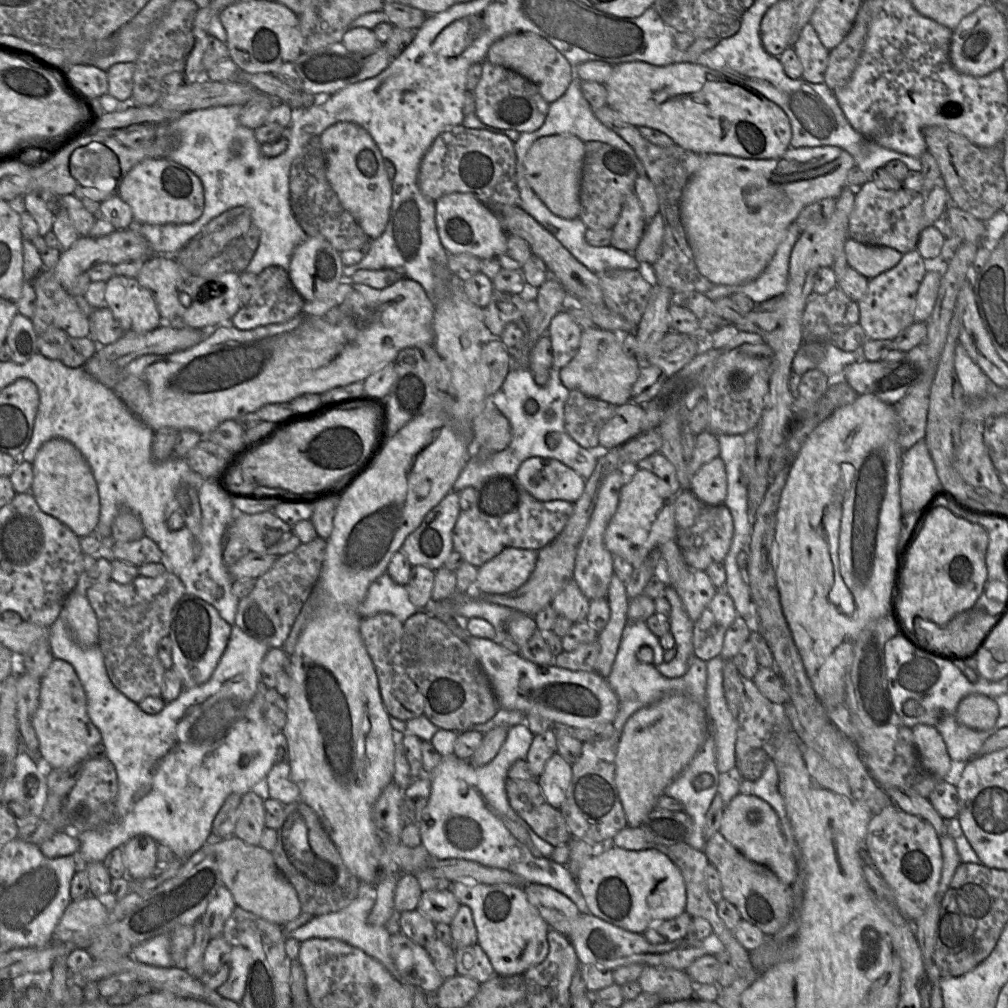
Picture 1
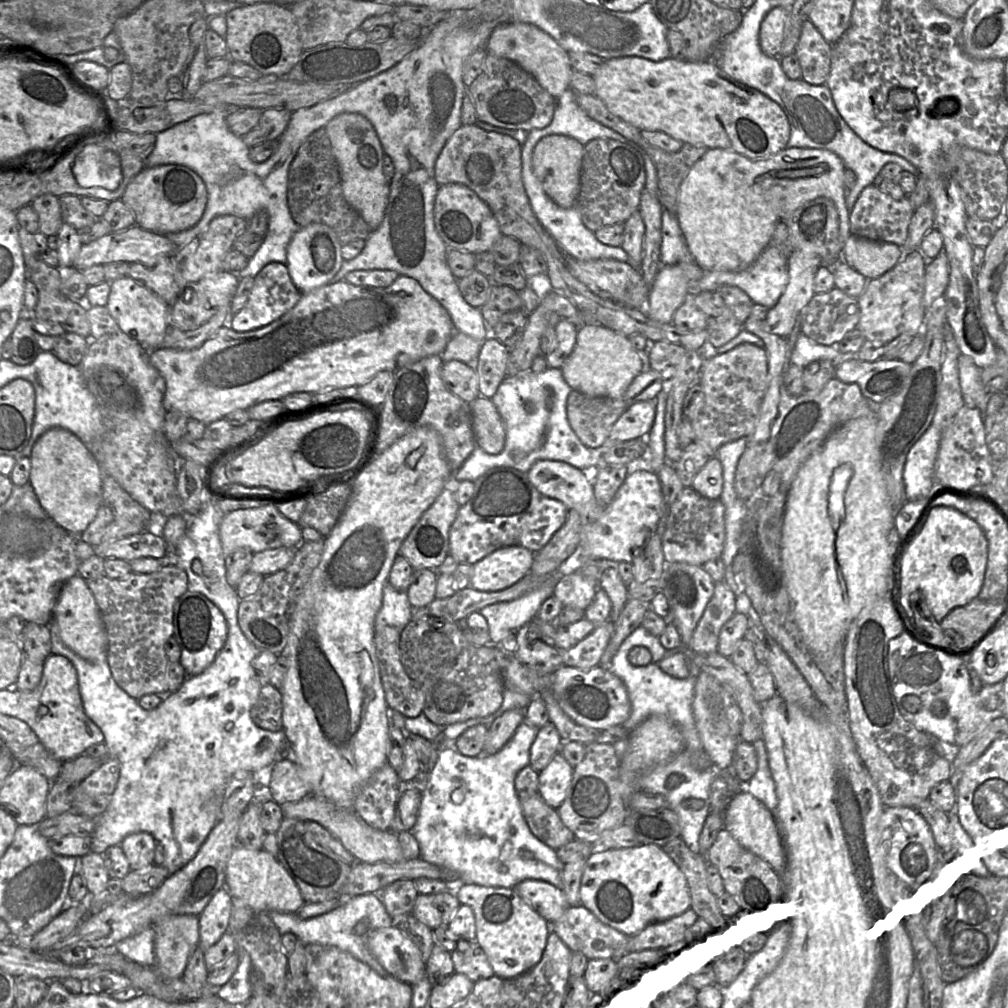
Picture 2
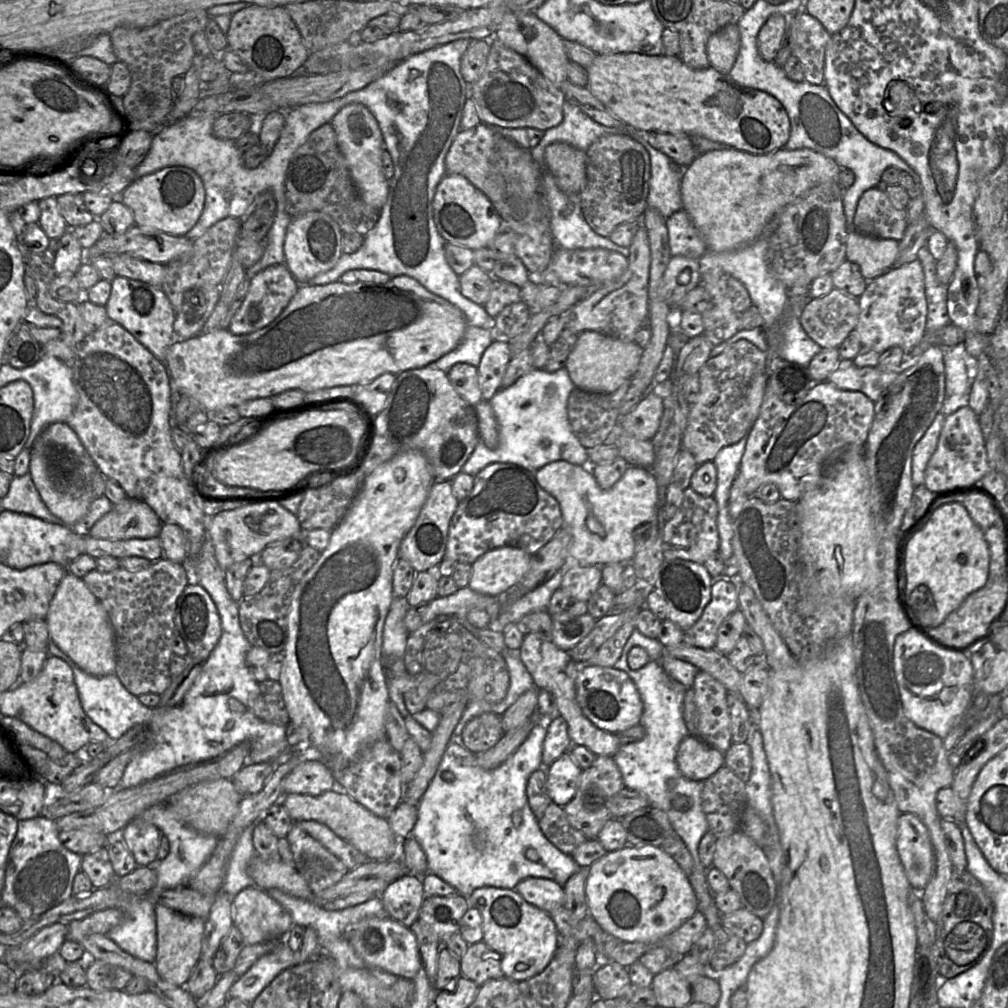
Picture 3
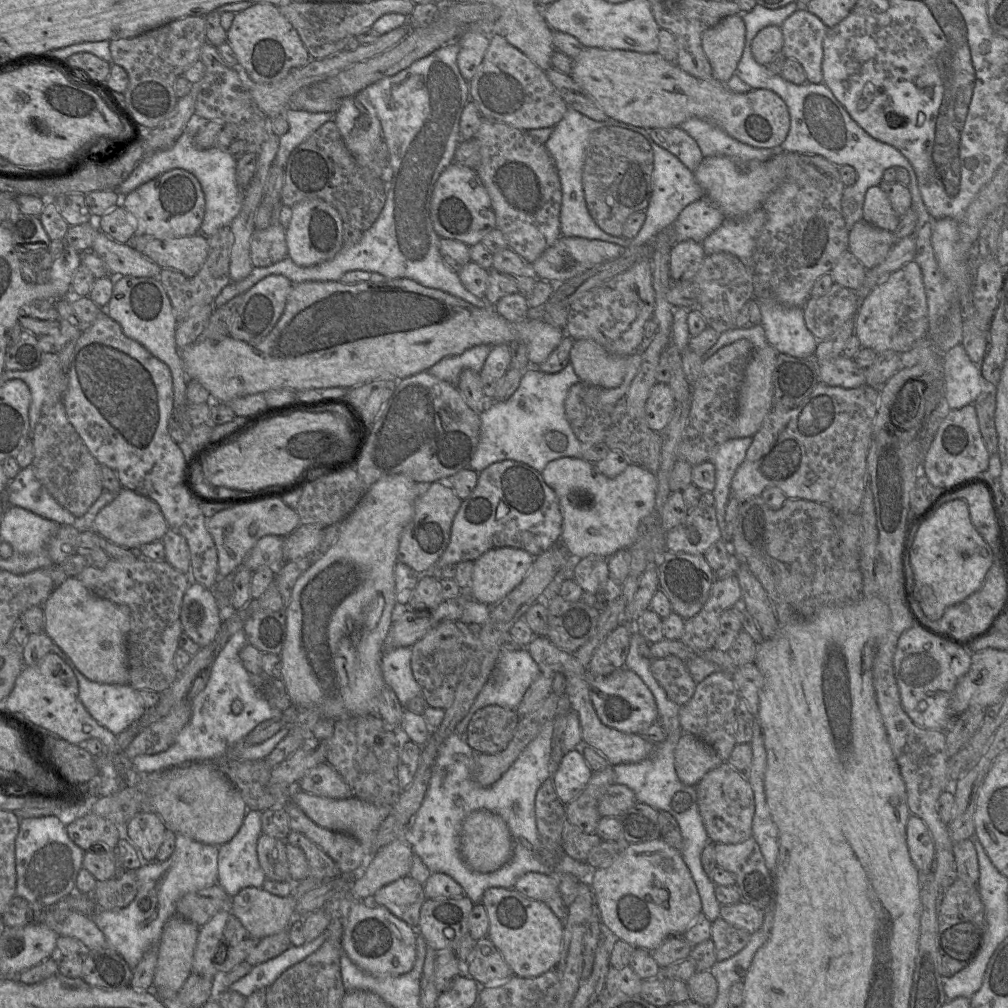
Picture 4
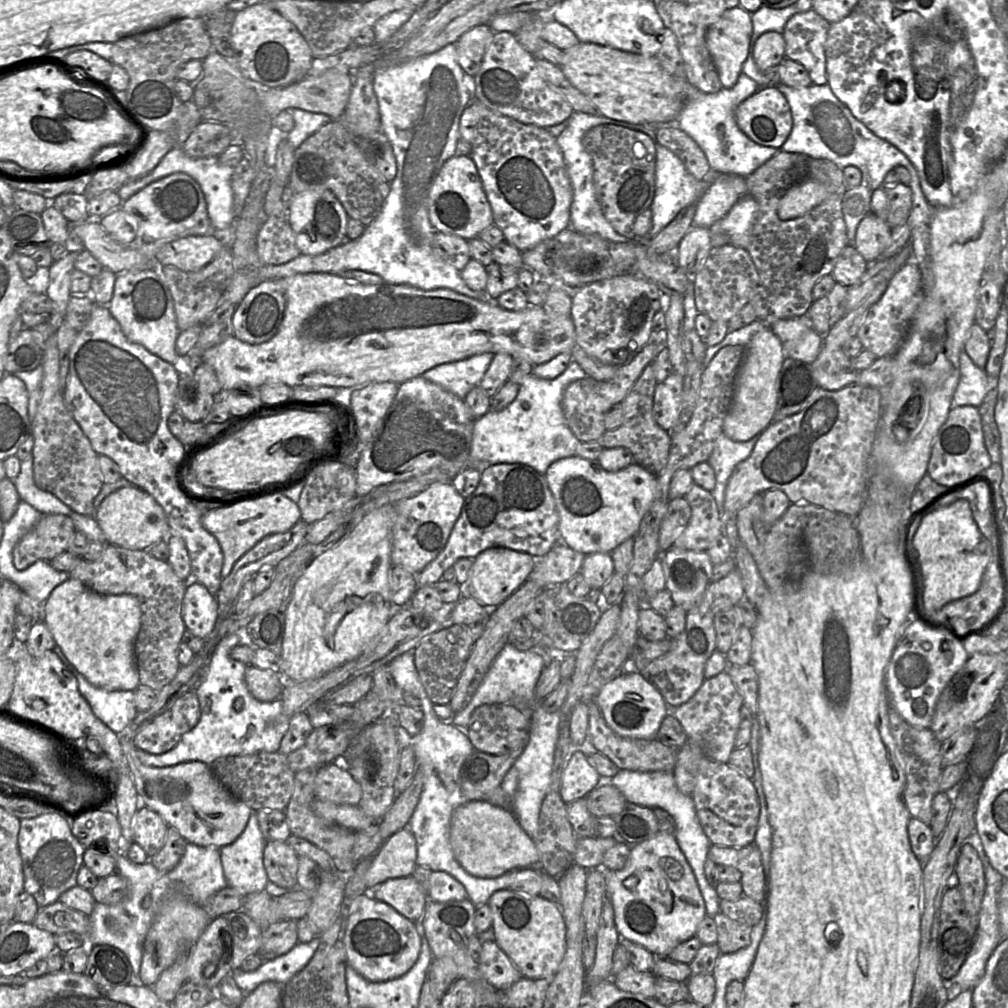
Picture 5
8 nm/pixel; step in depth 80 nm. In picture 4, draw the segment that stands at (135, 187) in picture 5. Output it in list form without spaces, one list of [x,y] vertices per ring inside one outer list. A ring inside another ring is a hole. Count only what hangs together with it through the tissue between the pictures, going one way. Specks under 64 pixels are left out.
[[[193,114],[182,135],[170,148],[146,154],[129,177],[116,189],[118,194],[125,196],[142,184],[170,170],[188,171],[197,178],[205,196],[205,215],[197,234],[206,237],[216,234],[224,227],[230,227],[232,221],[239,214],[244,200],[244,191],[236,183],[237,161],[228,150],[217,148],[199,150],[194,146],[195,135],[200,127],[208,121]]]

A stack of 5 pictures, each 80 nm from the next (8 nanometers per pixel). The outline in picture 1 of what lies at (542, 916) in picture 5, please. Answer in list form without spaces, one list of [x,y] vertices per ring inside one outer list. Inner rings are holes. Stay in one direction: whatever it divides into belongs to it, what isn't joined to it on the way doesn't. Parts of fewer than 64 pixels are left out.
[[[458,881],[451,883],[450,889],[460,904],[471,908],[477,943],[487,954],[496,974],[517,975],[545,960],[549,952],[547,935],[551,928],[529,902],[522,886]]]

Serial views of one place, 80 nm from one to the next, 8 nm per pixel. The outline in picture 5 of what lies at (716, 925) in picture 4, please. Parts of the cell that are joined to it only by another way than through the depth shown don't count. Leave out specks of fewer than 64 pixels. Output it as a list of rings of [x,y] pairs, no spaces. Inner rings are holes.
[[[721,911],[714,916],[721,953],[733,953],[750,943],[753,926],[730,919]]]

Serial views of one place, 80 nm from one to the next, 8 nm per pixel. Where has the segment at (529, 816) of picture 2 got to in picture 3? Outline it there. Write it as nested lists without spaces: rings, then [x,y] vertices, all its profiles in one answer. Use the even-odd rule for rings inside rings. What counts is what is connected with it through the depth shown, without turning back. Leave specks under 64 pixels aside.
[[[555,803],[549,804],[538,824],[546,838],[567,855],[588,840],[569,823],[564,809]]]

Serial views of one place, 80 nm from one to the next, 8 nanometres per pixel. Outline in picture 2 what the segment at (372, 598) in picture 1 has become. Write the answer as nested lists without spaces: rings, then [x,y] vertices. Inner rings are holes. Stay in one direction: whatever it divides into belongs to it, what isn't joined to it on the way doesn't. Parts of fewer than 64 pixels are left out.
[[[387,581],[383,587],[382,605],[375,618],[375,628],[389,625],[402,631],[411,621],[412,611],[407,591],[398,590]]]

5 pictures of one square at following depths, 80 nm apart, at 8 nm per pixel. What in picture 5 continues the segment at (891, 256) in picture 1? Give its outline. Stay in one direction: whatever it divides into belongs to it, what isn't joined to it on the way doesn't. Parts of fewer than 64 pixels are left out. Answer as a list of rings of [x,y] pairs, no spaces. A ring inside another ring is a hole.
[[[869,212],[859,223],[854,247],[868,262],[874,263],[890,242],[891,228],[885,220]]]

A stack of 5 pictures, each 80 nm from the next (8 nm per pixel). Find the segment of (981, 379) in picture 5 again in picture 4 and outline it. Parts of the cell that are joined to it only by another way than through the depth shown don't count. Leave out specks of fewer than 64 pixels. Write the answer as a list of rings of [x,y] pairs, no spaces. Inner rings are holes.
[[[962,344],[944,358],[944,401],[950,410],[973,405],[981,393],[980,366],[974,364]]]

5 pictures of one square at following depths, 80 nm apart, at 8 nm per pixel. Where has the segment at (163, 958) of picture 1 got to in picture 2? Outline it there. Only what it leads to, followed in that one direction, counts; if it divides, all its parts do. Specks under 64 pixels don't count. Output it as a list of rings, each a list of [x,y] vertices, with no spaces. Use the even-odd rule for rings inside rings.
[[[150,926],[139,934],[119,941],[115,948],[127,959],[144,966],[153,967],[156,963],[154,939],[154,926]]]

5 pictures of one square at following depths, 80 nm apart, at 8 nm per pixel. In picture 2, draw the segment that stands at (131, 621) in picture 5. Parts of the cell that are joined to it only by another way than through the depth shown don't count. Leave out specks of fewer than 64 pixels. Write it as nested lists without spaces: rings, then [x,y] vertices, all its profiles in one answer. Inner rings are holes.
[[[79,574],[64,584],[53,609],[53,623],[56,623],[63,643],[88,661],[107,660],[108,640],[106,630],[95,598]]]

